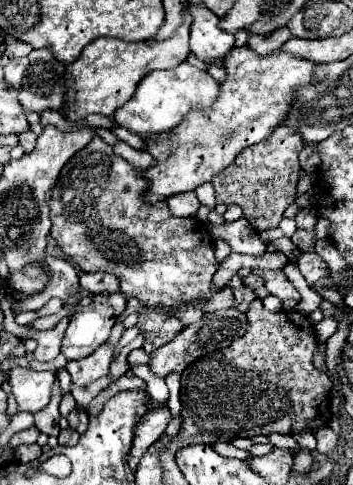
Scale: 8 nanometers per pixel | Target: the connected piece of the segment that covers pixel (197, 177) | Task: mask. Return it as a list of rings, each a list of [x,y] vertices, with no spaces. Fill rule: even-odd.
[[[249,46],[233,48],[225,58],[225,66],[227,66],[227,80],[221,84],[219,98],[209,110],[205,112],[193,110],[187,116],[187,120],[181,122],[181,126],[175,128],[173,132],[149,138],[145,150],[157,158],[157,166],[143,172],[143,178],[149,180],[147,200],[151,204],[165,200],[173,194],[195,190],[197,186],[209,182],[217,172],[227,168],[241,150],[271,136],[273,130],[285,122],[285,116],[289,114],[289,108],[293,106],[295,100],[295,90],[313,84],[315,68],[317,68],[311,60],[301,60],[299,56],[289,56],[287,52],[281,50],[265,56],[257,56],[257,52],[253,52]]]

